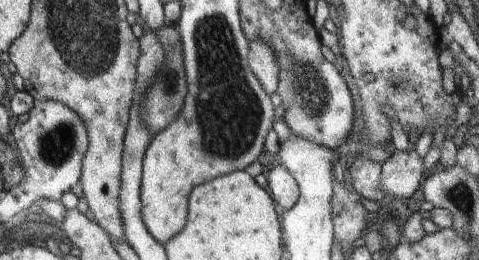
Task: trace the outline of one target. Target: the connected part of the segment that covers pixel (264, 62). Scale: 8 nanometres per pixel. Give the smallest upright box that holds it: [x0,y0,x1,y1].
[249,38,279,96]

